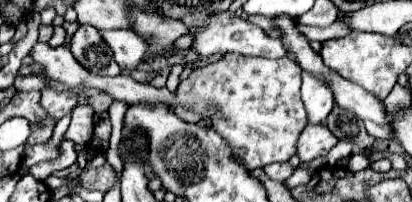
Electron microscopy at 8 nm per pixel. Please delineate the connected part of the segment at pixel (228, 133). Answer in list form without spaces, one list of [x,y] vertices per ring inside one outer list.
[[[37,42],[29,52],[35,64],[43,66],[43,76],[47,80],[61,82],[69,88],[97,88],[109,94],[113,100],[125,104],[163,104],[167,108],[183,106],[187,112],[205,116],[205,126],[213,128],[219,136],[229,140],[233,160],[245,166],[249,172],[271,162],[287,162],[295,154],[295,142],[301,134],[301,128],[307,124],[307,114],[299,96],[301,88],[301,68],[293,64],[289,56],[267,60],[267,58],[249,58],[241,54],[225,54],[221,60],[211,62],[203,68],[197,68],[183,80],[173,94],[167,88],[155,88],[133,80],[129,74],[119,74],[115,78],[97,76],[85,70],[71,54],[69,46],[49,46]]]

